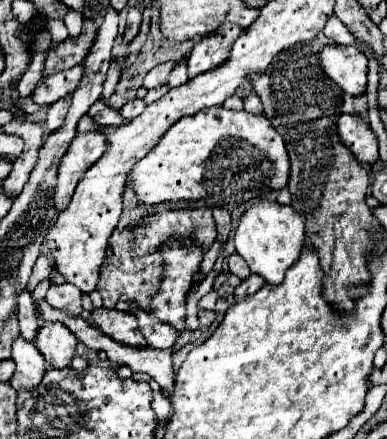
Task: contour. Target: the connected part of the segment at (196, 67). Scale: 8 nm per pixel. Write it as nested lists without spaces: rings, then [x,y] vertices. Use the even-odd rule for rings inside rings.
[[[227,27],[227,31],[223,31],[223,35],[211,35],[211,39],[201,39],[195,49],[191,51],[191,57],[187,59],[187,67],[189,67],[189,79],[207,73],[215,67],[219,67],[223,61],[229,59],[229,51],[231,51],[231,43],[245,33],[239,27]]]

